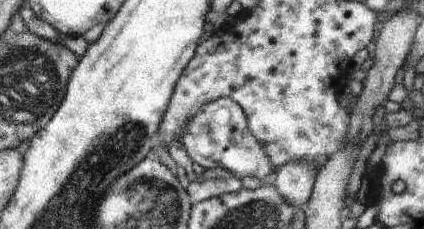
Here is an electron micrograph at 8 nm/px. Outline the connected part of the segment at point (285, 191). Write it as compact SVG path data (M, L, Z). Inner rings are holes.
M301 160L280 166L271 178L277 190L299 209L312 196L317 173L313 164Z

